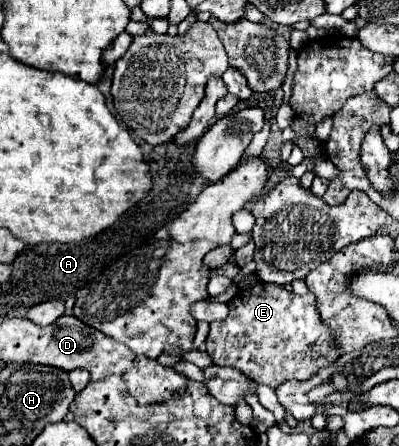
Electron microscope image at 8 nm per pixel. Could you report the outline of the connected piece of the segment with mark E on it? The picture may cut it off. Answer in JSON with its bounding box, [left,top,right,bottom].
[207,282,341,388]

